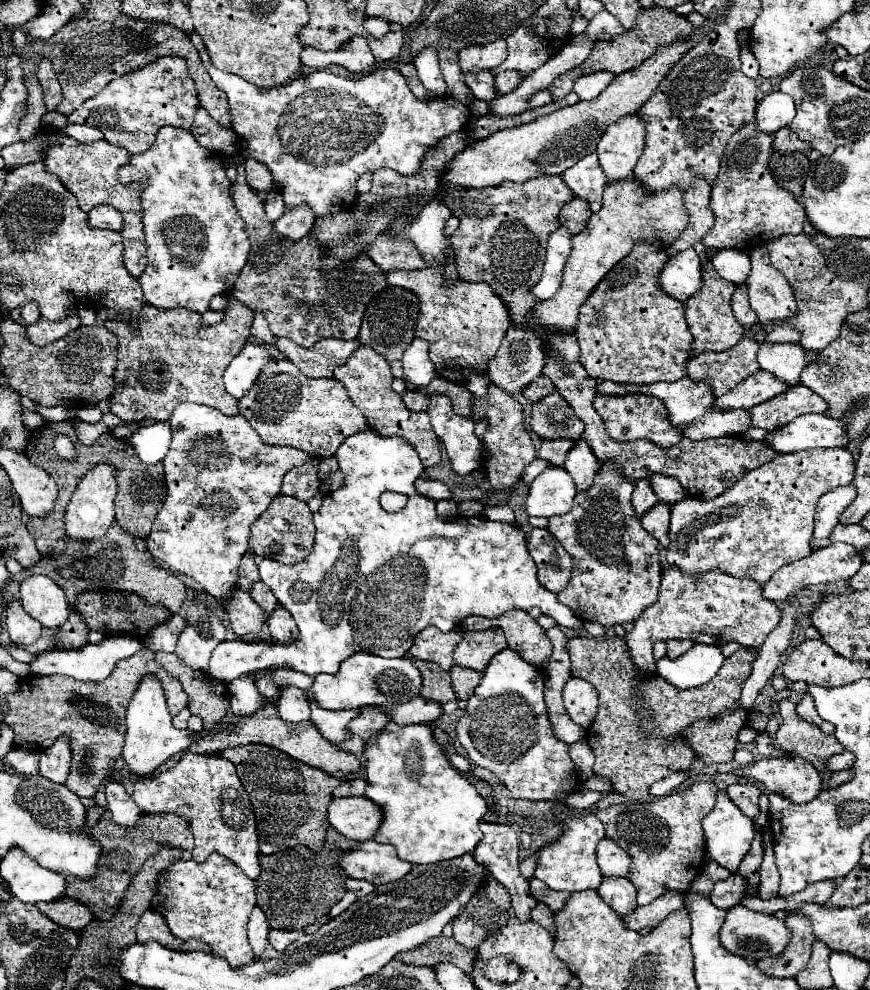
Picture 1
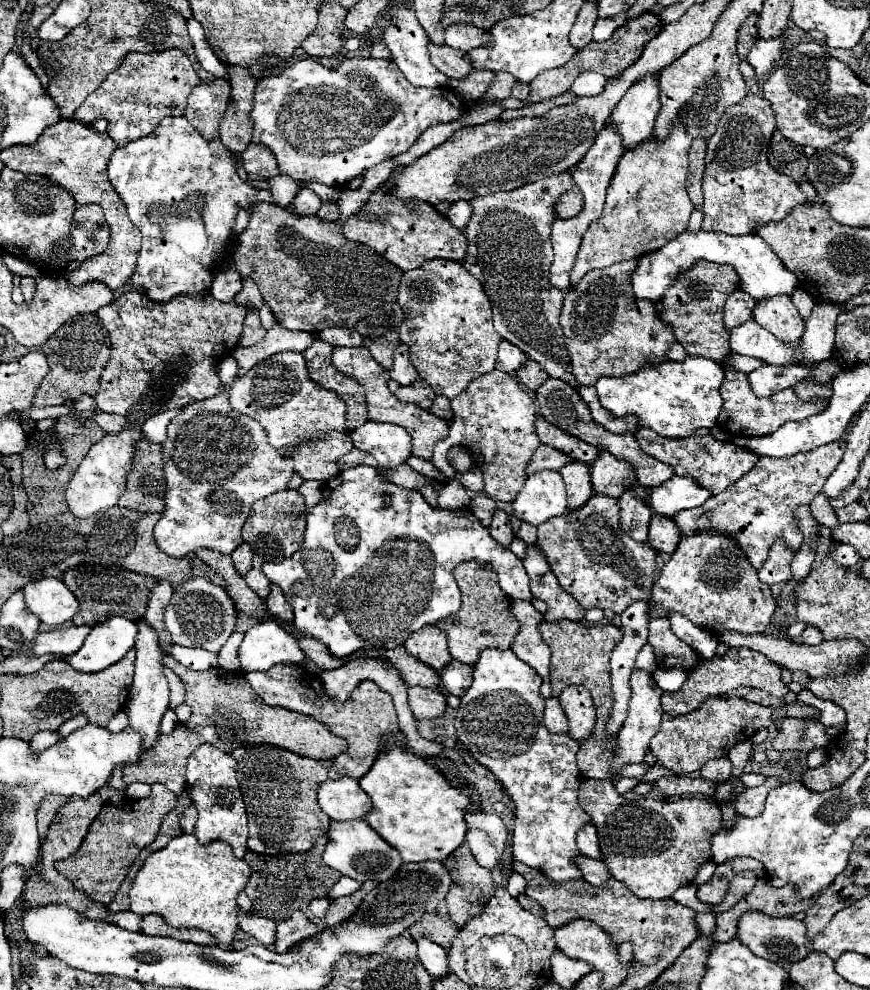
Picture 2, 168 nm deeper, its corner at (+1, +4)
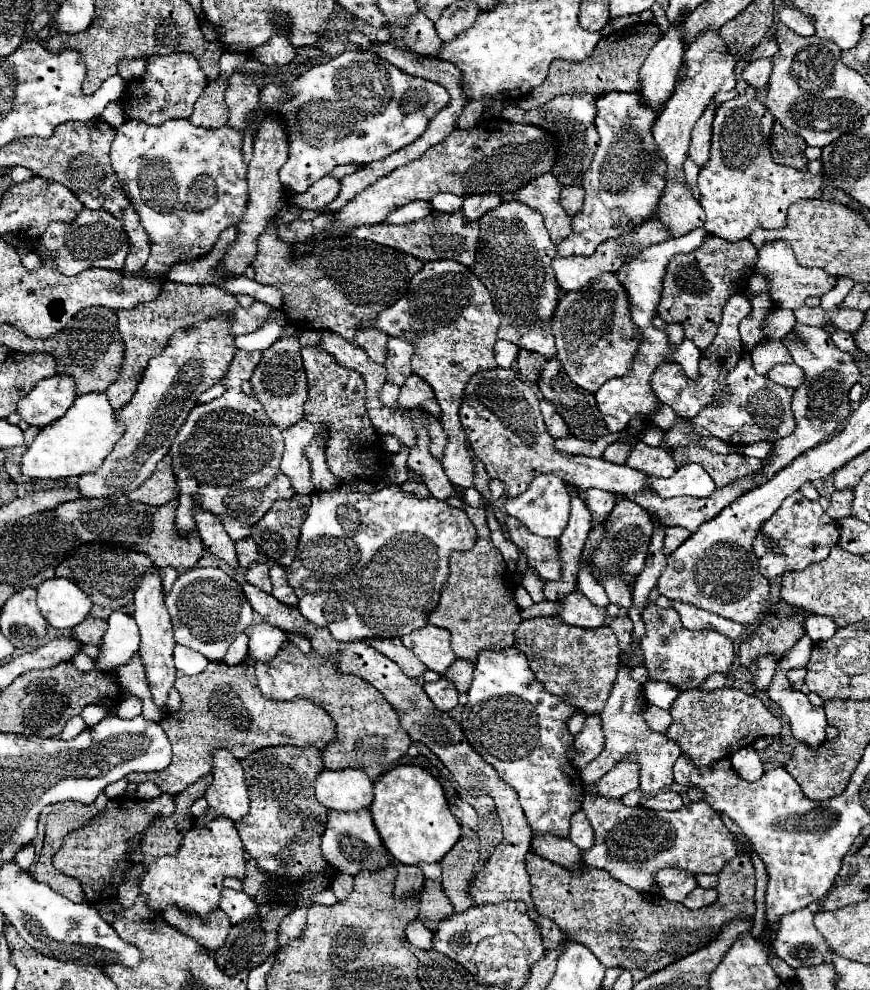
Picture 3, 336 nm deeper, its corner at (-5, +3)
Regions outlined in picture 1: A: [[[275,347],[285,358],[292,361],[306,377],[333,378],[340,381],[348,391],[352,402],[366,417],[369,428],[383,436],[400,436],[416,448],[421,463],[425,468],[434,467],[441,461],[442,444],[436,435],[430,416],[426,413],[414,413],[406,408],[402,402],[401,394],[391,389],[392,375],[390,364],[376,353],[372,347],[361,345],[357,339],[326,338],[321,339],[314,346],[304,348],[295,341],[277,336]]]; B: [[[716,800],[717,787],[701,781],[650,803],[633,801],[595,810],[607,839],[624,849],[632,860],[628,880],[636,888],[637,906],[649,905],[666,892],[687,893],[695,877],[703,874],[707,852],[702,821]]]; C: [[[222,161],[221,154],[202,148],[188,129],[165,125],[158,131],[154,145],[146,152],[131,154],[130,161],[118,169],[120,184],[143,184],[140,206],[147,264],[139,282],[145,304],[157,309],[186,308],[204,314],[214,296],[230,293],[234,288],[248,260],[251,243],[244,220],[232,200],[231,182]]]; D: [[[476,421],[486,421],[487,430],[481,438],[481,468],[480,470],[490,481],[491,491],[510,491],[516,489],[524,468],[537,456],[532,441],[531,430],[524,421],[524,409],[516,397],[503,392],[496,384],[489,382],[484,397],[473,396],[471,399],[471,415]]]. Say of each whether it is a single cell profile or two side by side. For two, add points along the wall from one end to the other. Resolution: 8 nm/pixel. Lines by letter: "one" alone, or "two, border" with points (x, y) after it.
A: two, border (361, 346), (333, 371), (333, 377)
B: one
C: one
D: one

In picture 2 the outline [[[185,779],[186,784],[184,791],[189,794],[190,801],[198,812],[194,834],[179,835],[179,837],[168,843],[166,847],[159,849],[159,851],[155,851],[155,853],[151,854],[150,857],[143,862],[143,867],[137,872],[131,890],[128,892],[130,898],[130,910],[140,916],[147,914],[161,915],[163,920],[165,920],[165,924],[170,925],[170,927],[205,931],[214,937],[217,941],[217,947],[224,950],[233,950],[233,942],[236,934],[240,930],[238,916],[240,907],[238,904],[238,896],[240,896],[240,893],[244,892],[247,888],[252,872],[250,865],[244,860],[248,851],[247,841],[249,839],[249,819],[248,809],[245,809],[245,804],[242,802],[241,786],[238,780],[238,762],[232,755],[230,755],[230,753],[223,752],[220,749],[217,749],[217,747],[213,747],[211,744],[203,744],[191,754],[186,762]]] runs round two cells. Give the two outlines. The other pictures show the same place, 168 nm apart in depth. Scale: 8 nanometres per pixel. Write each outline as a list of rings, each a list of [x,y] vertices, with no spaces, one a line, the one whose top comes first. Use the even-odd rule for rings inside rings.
[[[211,744],[199,746],[186,762],[185,789],[190,801],[197,809],[198,818],[194,836],[200,845],[212,841],[224,841],[232,848],[237,860],[244,860],[249,839],[248,809],[242,802],[241,786],[238,780],[238,762],[230,755]]]
[[[182,834],[168,843],[166,847],[159,849],[159,851],[155,851],[155,853],[151,854],[150,857],[143,862],[143,867],[141,867],[141,870],[137,872],[131,890],[128,892],[130,898],[130,910],[136,915],[140,916],[147,914],[161,915],[163,920],[165,920],[165,924],[170,925],[170,927],[205,931],[214,937],[214,939],[217,941],[217,947],[224,950],[233,950],[233,942],[236,934],[240,930],[238,916],[240,907],[238,904],[238,896],[240,896],[240,893],[244,892],[244,890],[247,888],[247,884],[249,884],[250,881],[251,872],[250,865],[245,860],[237,860],[234,856],[232,848],[230,848],[230,845],[226,844],[224,841],[212,841],[212,843],[209,843],[209,845],[200,845],[194,834]]]

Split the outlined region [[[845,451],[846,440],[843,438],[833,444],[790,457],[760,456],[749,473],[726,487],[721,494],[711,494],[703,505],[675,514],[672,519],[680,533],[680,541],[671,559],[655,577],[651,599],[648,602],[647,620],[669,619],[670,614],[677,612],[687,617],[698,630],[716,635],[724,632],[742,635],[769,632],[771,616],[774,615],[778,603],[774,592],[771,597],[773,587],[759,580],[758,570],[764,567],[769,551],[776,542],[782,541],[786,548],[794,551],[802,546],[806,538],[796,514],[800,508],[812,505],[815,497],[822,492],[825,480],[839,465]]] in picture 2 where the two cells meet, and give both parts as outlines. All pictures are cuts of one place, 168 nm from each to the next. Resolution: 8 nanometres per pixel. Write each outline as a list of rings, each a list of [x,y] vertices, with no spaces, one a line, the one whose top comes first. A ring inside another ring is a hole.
[[[843,438],[833,444],[790,457],[760,456],[749,473],[726,487],[721,494],[711,494],[703,505],[683,510],[672,517],[680,538],[703,532],[730,538],[755,570],[764,567],[770,549],[778,541],[782,541],[786,548],[799,550],[806,538],[796,514],[800,508],[812,505],[815,497],[822,492],[825,480],[839,465],[845,451],[846,440]]]
[[[703,532],[686,538],[680,538],[671,555],[664,564],[660,574],[656,575],[651,599],[648,602],[647,620],[655,618],[669,619],[670,614],[683,615],[695,625],[698,630],[713,634],[736,632],[742,635],[753,635],[769,632],[771,616],[776,611],[776,598],[773,587],[759,580],[758,570],[750,565],[749,560],[738,549],[733,540],[712,532]]]

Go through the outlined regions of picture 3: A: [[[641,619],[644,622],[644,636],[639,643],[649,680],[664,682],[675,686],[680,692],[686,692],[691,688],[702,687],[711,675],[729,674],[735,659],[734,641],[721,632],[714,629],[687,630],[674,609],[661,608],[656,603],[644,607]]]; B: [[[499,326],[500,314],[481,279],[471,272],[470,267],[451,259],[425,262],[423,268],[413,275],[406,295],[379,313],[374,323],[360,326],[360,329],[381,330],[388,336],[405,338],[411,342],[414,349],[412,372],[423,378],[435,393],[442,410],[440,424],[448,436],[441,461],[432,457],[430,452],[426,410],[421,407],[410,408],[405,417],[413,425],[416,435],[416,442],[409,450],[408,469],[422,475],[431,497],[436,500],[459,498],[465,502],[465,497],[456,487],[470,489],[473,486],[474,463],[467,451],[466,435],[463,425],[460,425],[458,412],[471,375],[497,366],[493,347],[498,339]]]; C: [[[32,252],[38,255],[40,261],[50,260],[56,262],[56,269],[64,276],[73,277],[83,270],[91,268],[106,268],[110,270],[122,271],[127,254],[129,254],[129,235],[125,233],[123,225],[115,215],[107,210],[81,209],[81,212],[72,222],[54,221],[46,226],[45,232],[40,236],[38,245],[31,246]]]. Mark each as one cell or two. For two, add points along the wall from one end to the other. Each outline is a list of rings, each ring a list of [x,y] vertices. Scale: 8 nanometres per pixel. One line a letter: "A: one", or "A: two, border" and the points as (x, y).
A: one
B: two, border (441, 461), (442, 470), (446, 478), (455, 487)
C: one

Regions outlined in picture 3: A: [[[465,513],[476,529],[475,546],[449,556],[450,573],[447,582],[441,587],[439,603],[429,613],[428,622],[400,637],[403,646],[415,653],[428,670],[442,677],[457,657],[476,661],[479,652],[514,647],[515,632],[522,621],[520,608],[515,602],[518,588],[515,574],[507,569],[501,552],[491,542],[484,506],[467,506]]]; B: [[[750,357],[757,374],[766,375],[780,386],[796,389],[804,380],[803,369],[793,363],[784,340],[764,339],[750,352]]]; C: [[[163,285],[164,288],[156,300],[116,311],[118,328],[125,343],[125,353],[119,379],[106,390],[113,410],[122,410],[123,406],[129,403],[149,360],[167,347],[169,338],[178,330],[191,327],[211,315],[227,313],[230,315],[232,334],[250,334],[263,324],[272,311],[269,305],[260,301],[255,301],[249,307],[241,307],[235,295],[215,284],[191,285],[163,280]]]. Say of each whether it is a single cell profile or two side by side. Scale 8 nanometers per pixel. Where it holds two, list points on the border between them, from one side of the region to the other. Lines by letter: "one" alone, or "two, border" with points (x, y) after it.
A: two, border (428, 622), (446, 629), (451, 637), (450, 648), (457, 656)
B: two, border (792, 363), (778, 363), (765, 374)
C: one

